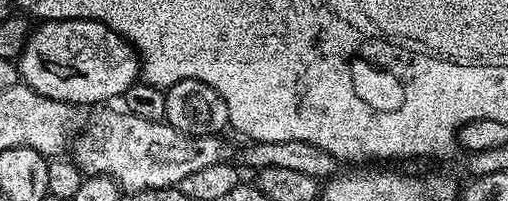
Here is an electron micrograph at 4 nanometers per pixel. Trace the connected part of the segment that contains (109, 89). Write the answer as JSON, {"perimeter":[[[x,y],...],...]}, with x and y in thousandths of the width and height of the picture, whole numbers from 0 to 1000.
{"perimeter":[[[91,95],[77,109],[73,129],[61,149],[59,199],[47,224],[43,269],[33,299],[31,328],[39,358],[39,393],[49,428],[63,438],[71,463],[79,463],[96,493],[116,493],[120,512],[136,512],[140,522],[156,522],[154,512],[193,512],[185,522],[201,522],[207,493],[224,493],[246,478],[248,453],[260,418],[274,408],[276,393],[276,299],[270,254],[254,229],[240,179],[228,169],[220,144],[213,144],[213,124],[205,124],[187,95]]]}

